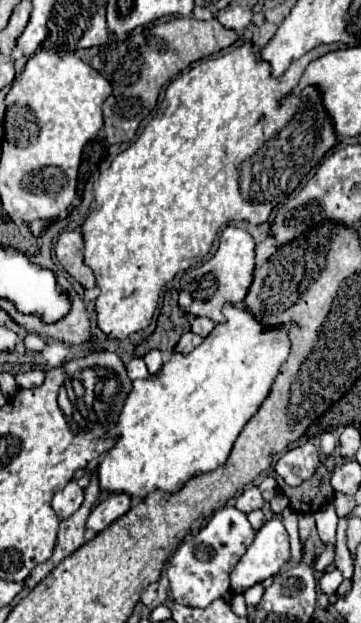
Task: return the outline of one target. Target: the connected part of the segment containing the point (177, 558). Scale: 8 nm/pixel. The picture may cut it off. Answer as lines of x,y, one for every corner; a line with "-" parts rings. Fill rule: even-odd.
235,507
219,509
211,521
189,541
181,543
179,549
167,563
169,589
177,603
187,607
207,607
219,597
229,595
229,573
245,549
253,543
255,529
247,521
247,515

